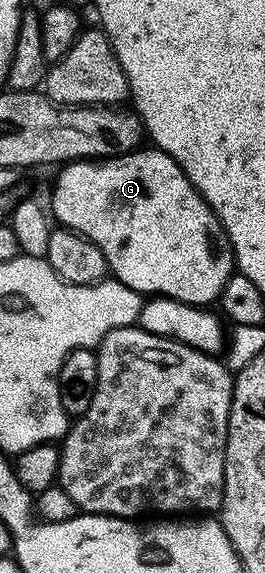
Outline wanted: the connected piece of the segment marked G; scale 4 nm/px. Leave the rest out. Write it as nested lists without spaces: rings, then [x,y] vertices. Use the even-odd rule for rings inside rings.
[[[138,148],[120,157],[66,164],[53,185],[52,220],[99,247],[106,257],[108,272],[136,293],[173,297],[189,305],[208,306],[208,301],[216,302],[220,298],[227,279],[235,271],[225,228],[214,215],[213,208],[187,179],[179,163],[159,148],[148,148]]]

